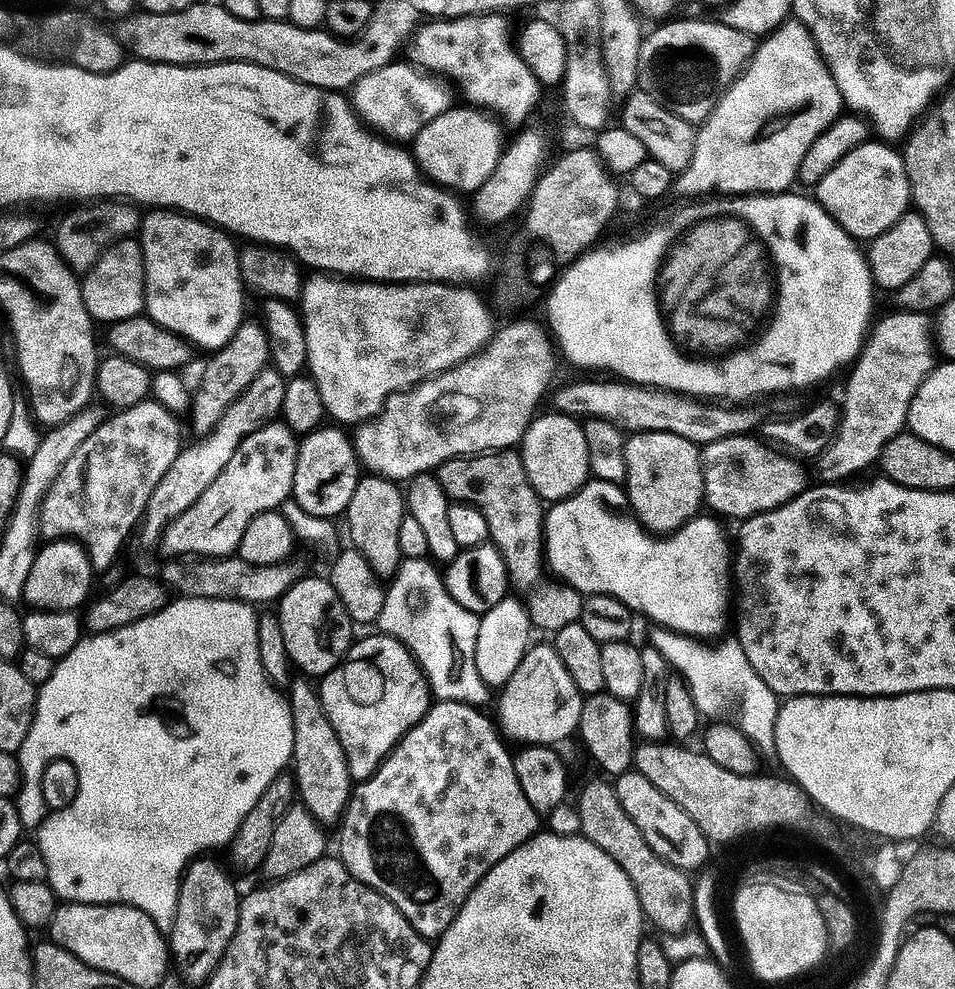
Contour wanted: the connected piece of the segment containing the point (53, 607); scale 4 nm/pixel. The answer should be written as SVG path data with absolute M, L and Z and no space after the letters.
M76 540L45 543L34 558L30 576L26 580L23 603L28 603L27 607L37 612L76 612L83 609L93 595L92 576L92 559L84 545Z

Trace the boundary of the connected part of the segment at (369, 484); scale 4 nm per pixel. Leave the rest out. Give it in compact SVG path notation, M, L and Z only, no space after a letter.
M371 474L361 479L358 490L354 490L354 502L350 502L346 513L351 547L360 551L362 558L370 562L374 574L378 574L385 582L391 581L402 563L398 530L402 530L405 515L405 493L401 485L384 476Z

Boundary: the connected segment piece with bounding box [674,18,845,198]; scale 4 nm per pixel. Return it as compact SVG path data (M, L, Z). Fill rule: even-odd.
M789 19L787 24L777 28L772 35L763 37L762 43L756 49L756 55L748 63L748 67L740 73L740 79L724 93L720 105L712 111L708 120L699 125L693 161L675 181L675 191L688 196L684 198L704 198L707 197L704 196L707 192L720 192L716 194L731 198L773 193L774 183L782 187L779 189L791 189L788 187L799 181L800 167L810 151L808 144L814 146L818 138L830 130L844 111L844 99L838 90L838 82L834 82L810 30L799 20ZM764 140L780 140L780 146L774 146L780 150L780 158L766 162L766 164L774 162L776 166L758 166L760 162L764 162L756 160L756 154L760 152L758 146L764 144Z

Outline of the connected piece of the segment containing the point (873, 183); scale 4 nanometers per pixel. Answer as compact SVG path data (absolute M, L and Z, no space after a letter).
M865 142L844 158L814 188L814 198L857 242L873 242L908 213L912 187L904 157L888 142Z

